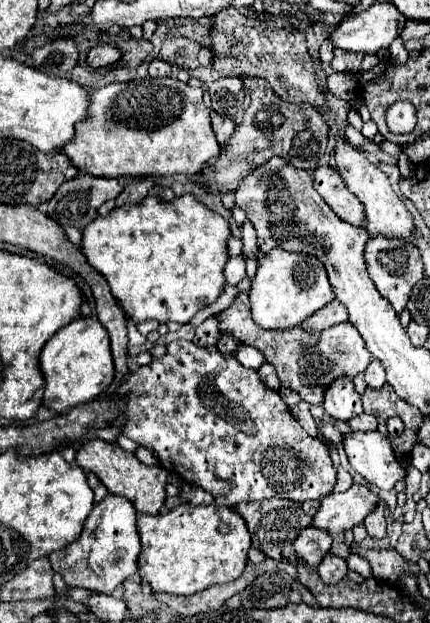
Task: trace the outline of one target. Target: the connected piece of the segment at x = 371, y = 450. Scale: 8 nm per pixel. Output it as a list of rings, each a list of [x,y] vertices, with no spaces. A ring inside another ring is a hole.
[[[352,431],[342,437],[342,445],[350,459],[350,465],[374,487],[392,489],[396,481],[406,477],[404,467],[394,457],[390,441],[378,431]]]

